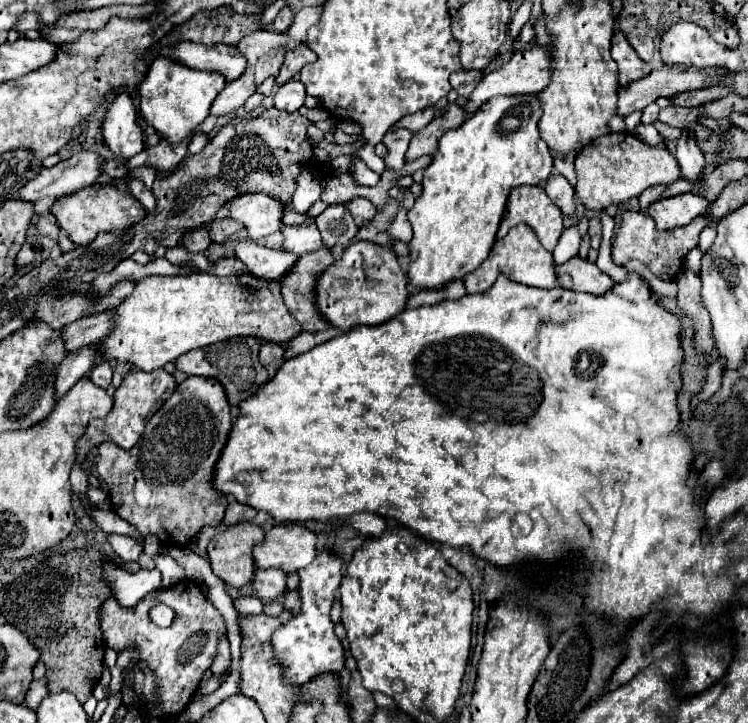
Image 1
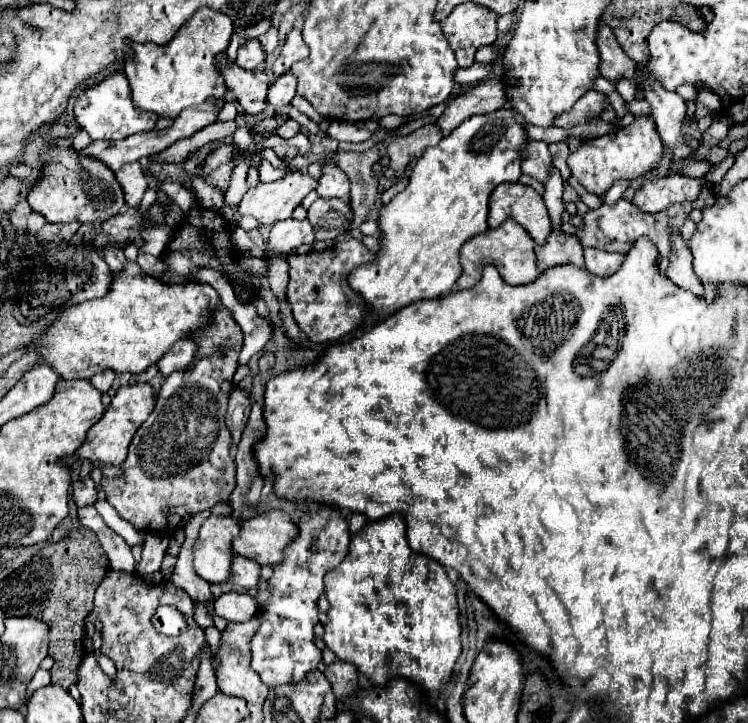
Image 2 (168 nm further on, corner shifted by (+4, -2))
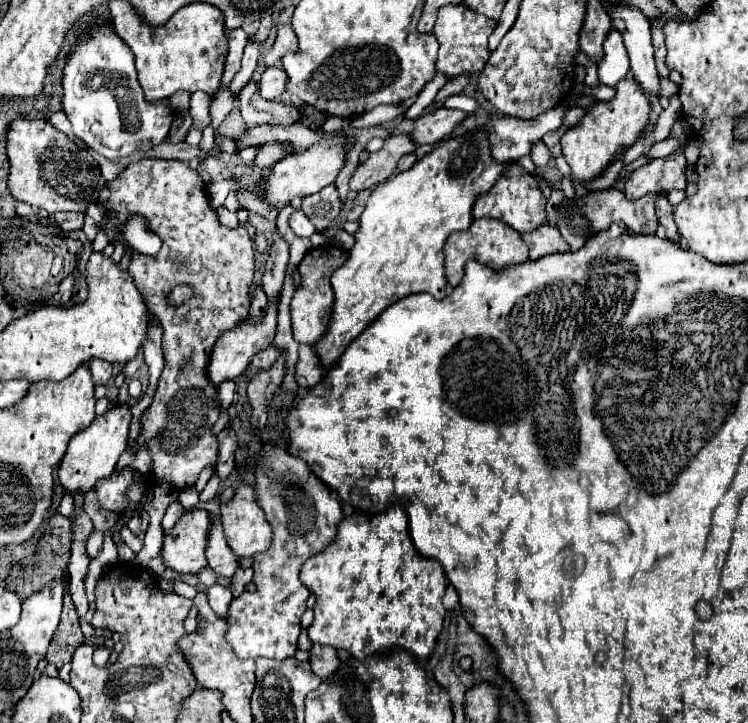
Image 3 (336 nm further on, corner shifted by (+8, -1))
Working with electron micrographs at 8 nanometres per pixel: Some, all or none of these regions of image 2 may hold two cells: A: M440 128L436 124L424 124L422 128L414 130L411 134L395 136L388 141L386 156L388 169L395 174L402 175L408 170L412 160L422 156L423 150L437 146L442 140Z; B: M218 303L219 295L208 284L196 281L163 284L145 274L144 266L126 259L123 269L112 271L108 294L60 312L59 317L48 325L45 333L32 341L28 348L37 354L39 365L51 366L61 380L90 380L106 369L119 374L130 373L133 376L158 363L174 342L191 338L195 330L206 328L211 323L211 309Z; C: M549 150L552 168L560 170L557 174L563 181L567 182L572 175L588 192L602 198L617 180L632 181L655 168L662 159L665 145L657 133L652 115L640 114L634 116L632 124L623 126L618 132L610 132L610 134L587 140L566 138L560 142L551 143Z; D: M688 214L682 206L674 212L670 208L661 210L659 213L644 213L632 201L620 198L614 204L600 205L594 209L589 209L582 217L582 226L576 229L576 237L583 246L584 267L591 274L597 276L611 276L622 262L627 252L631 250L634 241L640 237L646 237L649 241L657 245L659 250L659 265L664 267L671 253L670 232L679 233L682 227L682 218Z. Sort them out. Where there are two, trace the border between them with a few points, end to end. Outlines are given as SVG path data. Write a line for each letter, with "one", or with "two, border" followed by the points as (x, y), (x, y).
A: one
B: one
C: two, border (581, 140), (579, 145), (566, 159), (571, 174)
D: two, border (583, 249), (590, 246), (606, 251), (618, 251), (624, 254)

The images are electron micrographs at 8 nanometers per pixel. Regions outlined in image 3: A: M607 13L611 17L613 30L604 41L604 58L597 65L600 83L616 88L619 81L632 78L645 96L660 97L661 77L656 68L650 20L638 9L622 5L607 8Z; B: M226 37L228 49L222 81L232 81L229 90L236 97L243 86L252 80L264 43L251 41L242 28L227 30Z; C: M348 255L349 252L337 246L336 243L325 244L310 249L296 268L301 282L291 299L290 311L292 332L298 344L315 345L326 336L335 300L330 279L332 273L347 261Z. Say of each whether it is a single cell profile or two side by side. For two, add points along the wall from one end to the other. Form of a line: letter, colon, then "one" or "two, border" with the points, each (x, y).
A: two, border (613, 28), (620, 33), (627, 53), (629, 77)
B: two, border (249, 39), (244, 45), (240, 70), (232, 80)
C: one

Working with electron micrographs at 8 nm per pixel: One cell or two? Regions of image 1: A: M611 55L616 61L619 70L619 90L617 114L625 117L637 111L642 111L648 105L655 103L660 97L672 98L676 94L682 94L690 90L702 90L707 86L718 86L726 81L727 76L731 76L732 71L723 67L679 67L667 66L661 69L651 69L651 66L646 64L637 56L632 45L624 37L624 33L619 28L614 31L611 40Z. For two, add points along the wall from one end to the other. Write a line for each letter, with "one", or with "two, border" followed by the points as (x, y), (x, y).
A: two, border (651, 69), (644, 77), (633, 81), (626, 87), (620, 87)

